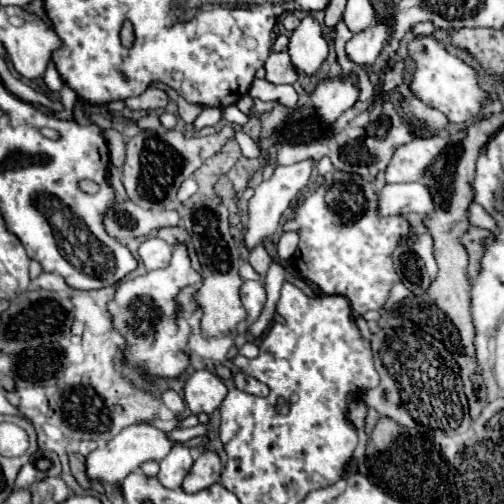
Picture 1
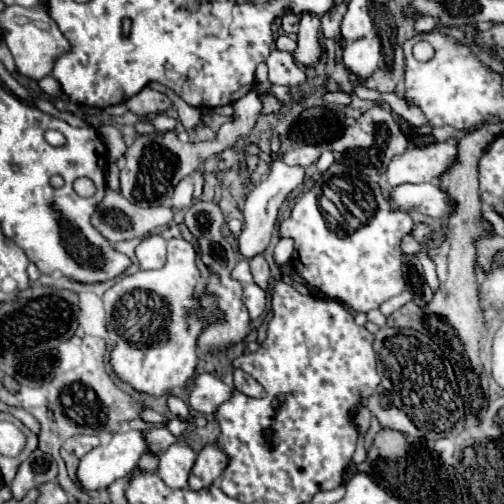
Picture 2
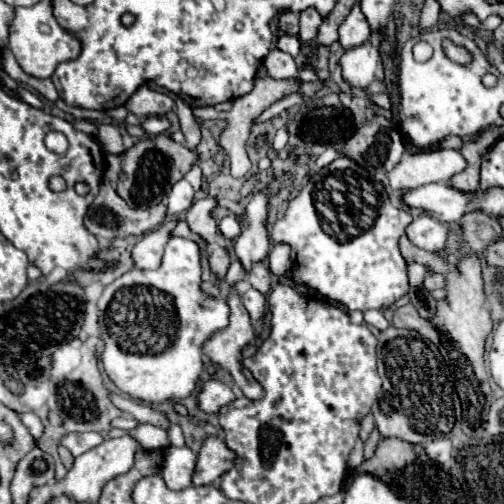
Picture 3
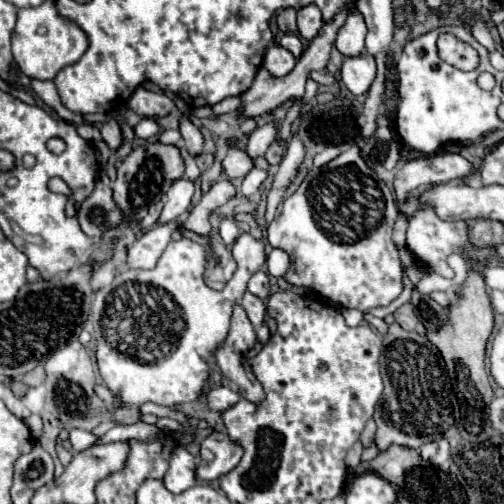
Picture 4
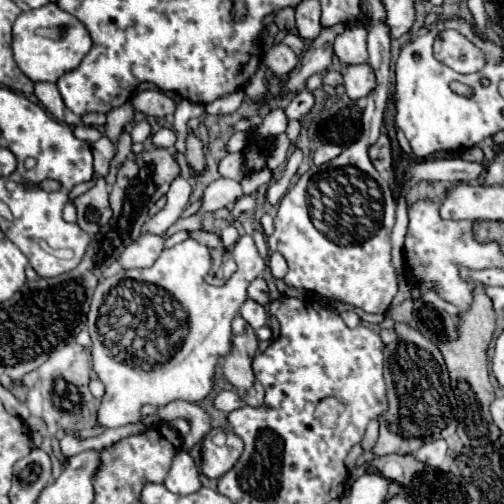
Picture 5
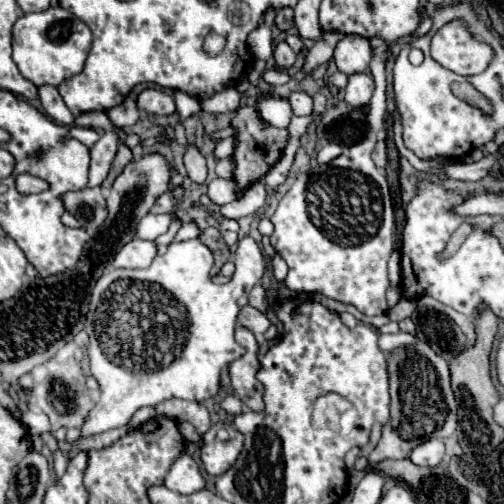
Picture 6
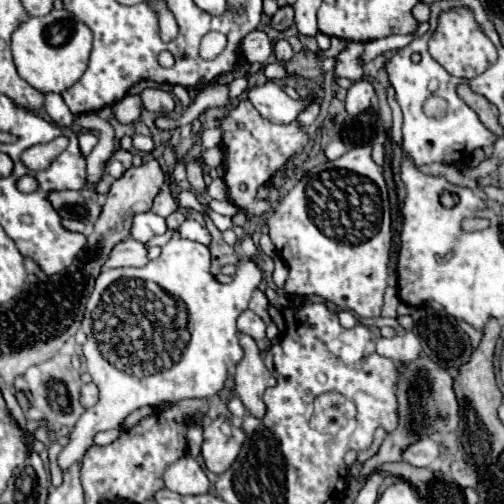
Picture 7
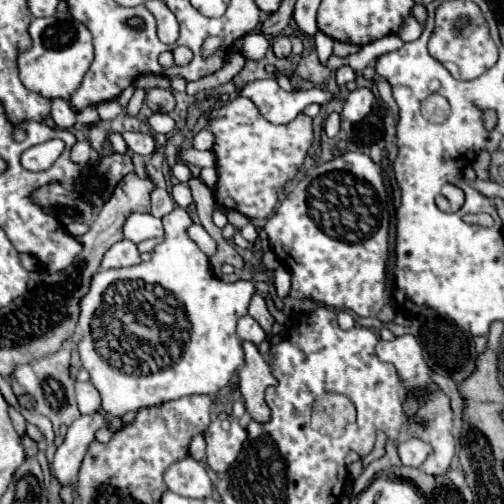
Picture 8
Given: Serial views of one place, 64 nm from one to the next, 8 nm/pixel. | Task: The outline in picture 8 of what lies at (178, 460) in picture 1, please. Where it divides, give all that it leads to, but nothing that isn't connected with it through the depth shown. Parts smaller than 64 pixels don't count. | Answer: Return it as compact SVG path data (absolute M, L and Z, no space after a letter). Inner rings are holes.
M186 456L180 462L174 462L166 474L164 482L168 490L186 498L210 498L212 496L212 480L206 468L196 462L192 456Z

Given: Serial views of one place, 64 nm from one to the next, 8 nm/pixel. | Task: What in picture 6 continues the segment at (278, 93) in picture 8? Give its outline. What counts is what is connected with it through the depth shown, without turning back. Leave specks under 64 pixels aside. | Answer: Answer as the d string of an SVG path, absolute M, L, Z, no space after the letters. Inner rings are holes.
M262 94L256 102L256 108L258 108L260 116L276 128L286 128L294 116L290 102L286 98L274 96L274 94Z

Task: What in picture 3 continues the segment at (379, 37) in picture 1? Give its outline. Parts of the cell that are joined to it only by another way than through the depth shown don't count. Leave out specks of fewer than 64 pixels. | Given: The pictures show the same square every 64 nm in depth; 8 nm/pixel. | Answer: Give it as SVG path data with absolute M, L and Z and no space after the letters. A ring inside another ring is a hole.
M366 42L358 48L346 50L340 60L342 78L352 88L366 90L370 86L370 82L374 80L374 76L378 74L378 62L380 62L378 48L370 42Z

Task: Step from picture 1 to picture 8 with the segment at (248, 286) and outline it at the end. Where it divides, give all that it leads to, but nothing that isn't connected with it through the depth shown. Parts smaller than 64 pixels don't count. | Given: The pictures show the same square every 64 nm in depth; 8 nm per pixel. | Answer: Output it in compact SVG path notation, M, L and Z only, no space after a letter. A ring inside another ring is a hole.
M244 316L238 320L238 328L236 328L236 334L240 340L244 342L252 342L252 344L260 344L266 340L266 334L264 330L260 328L260 324L252 318L252 316Z

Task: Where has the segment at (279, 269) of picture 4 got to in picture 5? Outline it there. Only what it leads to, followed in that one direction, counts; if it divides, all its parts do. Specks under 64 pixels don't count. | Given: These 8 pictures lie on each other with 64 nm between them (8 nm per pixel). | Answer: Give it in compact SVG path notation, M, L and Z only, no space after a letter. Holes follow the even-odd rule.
M274 252L274 254L270 256L270 268L272 268L274 278L284 278L284 276L286 276L286 272L288 272L288 266L286 266L284 256L282 256L282 254L278 254L278 252Z

